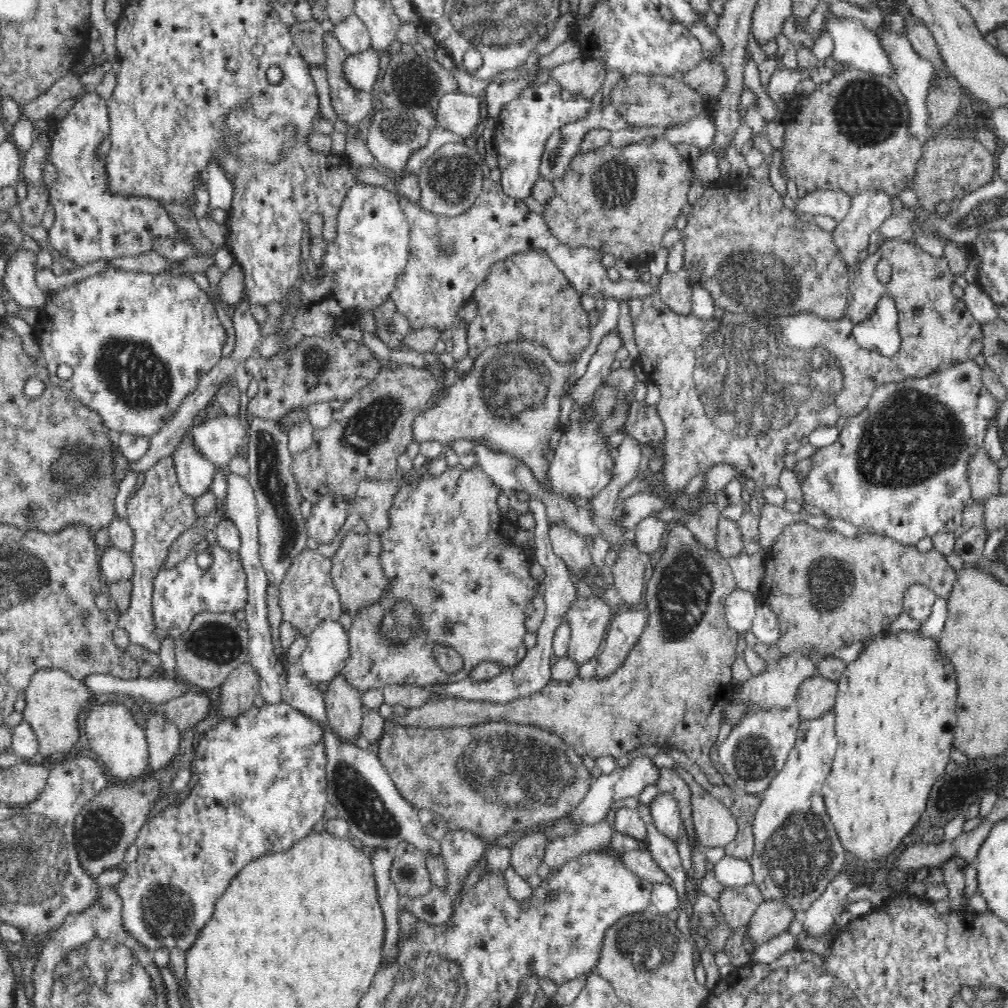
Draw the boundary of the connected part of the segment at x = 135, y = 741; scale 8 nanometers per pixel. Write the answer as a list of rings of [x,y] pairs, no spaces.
[[[106,704],[92,708],[86,720],[86,736],[90,738],[92,750],[104,762],[109,776],[119,782],[137,780],[149,771],[149,748],[145,731],[136,728],[136,722],[122,704]]]

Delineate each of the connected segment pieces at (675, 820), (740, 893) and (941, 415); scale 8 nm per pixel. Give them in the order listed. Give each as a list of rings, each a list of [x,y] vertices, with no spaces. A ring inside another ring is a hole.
[[[659,792],[655,802],[650,804],[652,817],[656,830],[672,844],[680,842],[680,830],[682,830],[681,813],[678,803],[666,792]]]
[[[750,884],[744,888],[724,887],[717,897],[718,914],[722,924],[731,932],[749,923],[758,905],[764,901],[761,892]]]
[[[974,359],[963,361],[959,366],[946,370],[938,370],[925,377],[910,377],[898,382],[876,388],[868,406],[851,419],[840,430],[840,438],[830,446],[820,447],[815,454],[812,470],[800,482],[800,488],[806,503],[820,508],[830,519],[848,520],[860,530],[880,533],[899,541],[900,544],[915,545],[922,538],[936,533],[952,533],[963,522],[963,512],[970,502],[971,488],[968,482],[969,467],[972,458],[975,458],[983,448],[988,426],[997,417],[999,403],[994,400],[982,382],[982,368]]]

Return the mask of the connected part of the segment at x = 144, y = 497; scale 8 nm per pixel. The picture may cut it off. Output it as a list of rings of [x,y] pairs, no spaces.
[[[170,480],[170,488],[142,488],[134,498],[127,500],[127,521],[134,533],[134,550],[130,555],[133,563],[133,587],[130,606],[123,613],[116,614],[117,627],[124,628],[129,634],[129,640],[142,646],[150,654],[160,654],[162,648],[162,639],[154,631],[157,628],[152,597],[155,576],[160,574],[160,564],[168,548],[186,530],[192,528],[197,520],[192,507],[194,498],[188,496],[178,483],[176,480]]]

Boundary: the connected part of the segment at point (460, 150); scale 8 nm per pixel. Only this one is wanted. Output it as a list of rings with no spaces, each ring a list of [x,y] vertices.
[[[448,142],[430,155],[420,167],[417,183],[420,188],[420,206],[422,210],[436,216],[462,216],[475,203],[481,192],[481,186],[470,186],[471,179],[489,177],[489,168],[486,160],[482,161],[477,150],[468,149],[463,142]]]

